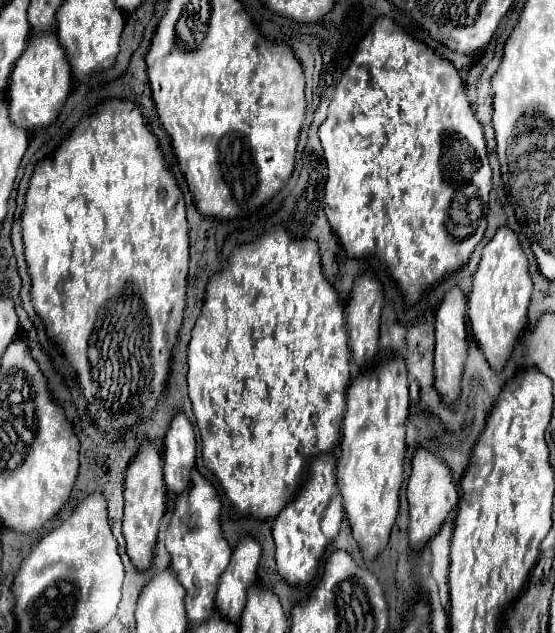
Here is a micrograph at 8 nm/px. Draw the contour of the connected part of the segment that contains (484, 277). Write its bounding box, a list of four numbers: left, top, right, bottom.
[468,226,532,372]

